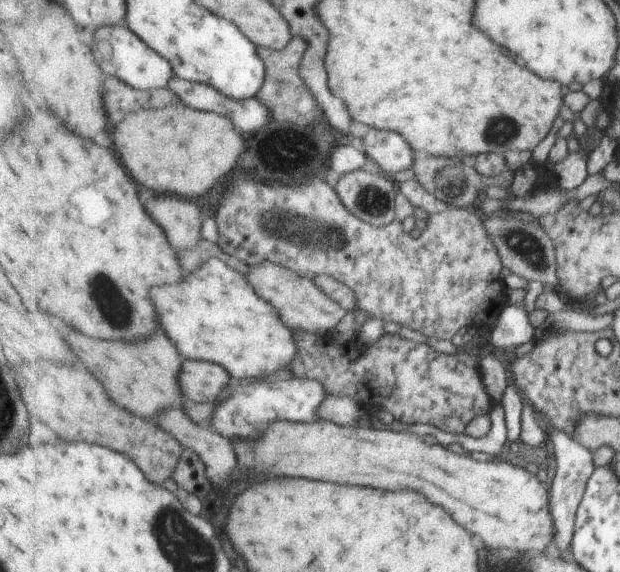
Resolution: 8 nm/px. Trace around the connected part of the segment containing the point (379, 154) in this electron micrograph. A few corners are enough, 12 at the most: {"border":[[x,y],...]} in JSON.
{"border":[[370,128],[363,150],[387,175],[413,167],[416,153],[394,130]]}

